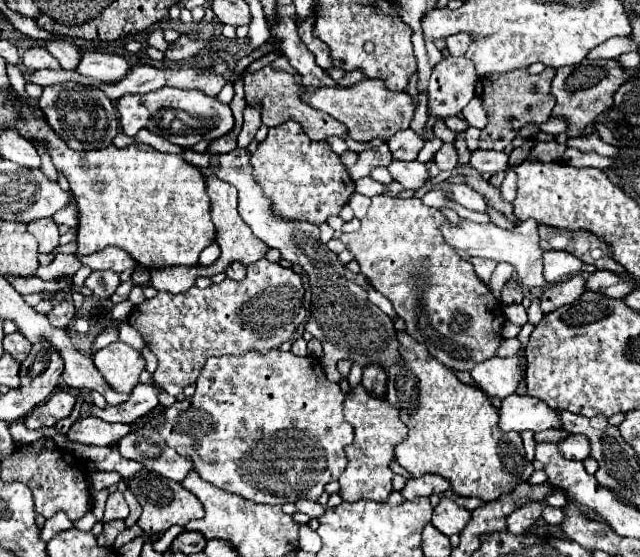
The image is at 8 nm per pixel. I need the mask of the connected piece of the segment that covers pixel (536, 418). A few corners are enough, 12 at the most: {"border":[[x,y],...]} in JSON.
{"border":[[508,395],[502,431],[562,429],[560,417],[530,395]]}

